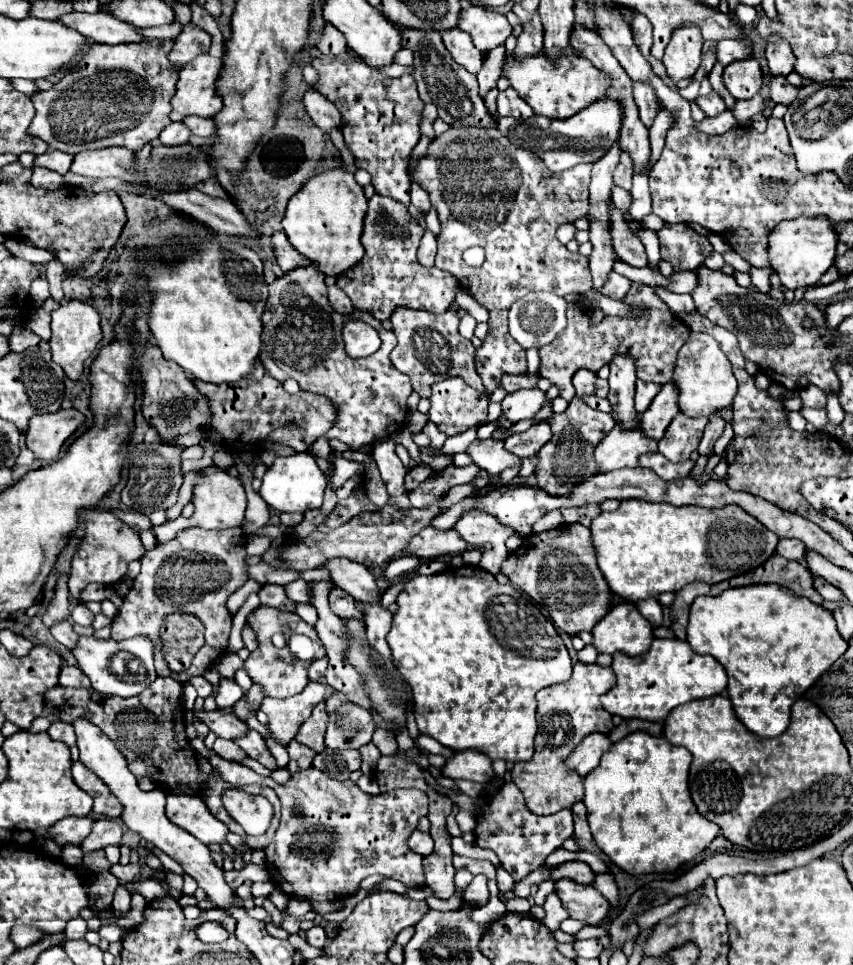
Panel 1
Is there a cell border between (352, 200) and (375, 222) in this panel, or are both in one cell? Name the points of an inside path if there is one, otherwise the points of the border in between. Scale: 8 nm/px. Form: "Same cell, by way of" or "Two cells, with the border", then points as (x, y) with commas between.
Two cells, with the border (348, 270), (359, 264), (365, 254), (361, 243), (361, 235), (363, 234), (364, 220), (368, 211), (368, 199)

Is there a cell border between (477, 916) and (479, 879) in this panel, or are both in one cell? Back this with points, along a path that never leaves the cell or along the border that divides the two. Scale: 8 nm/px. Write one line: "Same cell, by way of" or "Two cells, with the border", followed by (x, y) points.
Two cells, with the border (475, 907), (483, 907), (487, 904), (487, 901), (489, 900), (489, 879)

